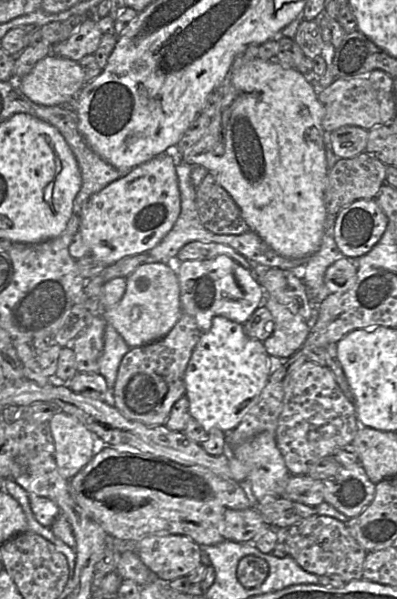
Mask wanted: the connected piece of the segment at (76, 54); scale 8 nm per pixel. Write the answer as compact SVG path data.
M86 18L68 39L51 45L51 54L78 62L82 57L95 53L102 35L97 25L97 19Z

